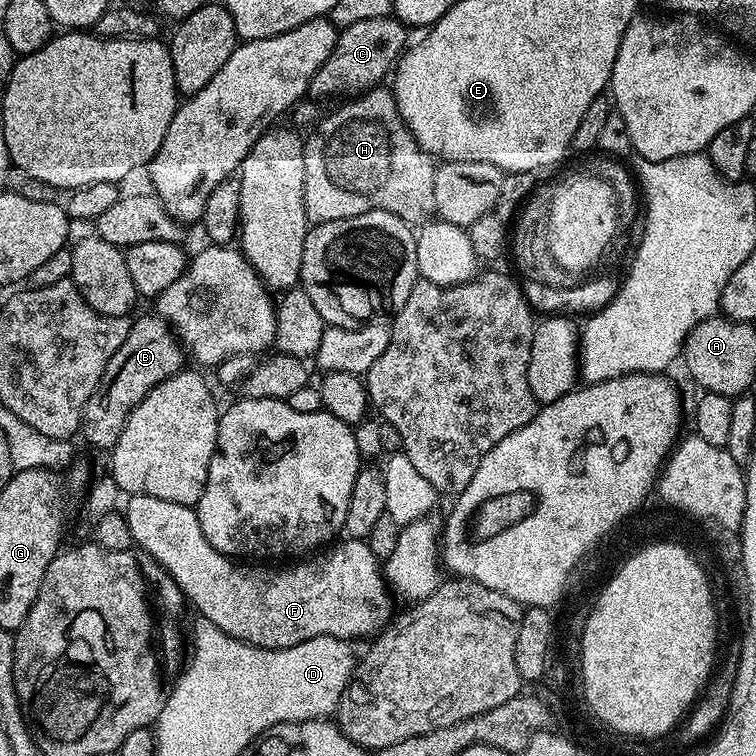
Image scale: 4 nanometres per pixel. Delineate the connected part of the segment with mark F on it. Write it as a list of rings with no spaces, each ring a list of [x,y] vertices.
[[[129,495],[127,497],[124,515],[127,525],[131,532],[133,543],[145,554],[152,557],[153,561],[160,565],[161,568],[179,585],[181,593],[192,600],[193,604],[198,608],[197,612],[203,619],[214,623],[220,630],[226,634],[230,634],[234,638],[238,638],[243,644],[252,644],[255,648],[271,650],[274,648],[289,648],[290,646],[298,646],[298,642],[306,642],[310,638],[318,638],[319,636],[333,636],[339,640],[349,642],[355,641],[355,636],[368,636],[379,633],[393,619],[392,600],[389,585],[386,583],[386,577],[382,571],[381,561],[376,559],[376,555],[370,550],[370,546],[363,540],[354,540],[344,538],[335,546],[329,547],[327,550],[317,551],[315,554],[309,555],[307,558],[297,559],[289,568],[260,568],[264,566],[252,566],[256,568],[243,568],[243,563],[223,555],[220,551],[215,550],[214,546],[209,544],[209,540],[202,533],[201,523],[198,522],[195,509],[191,505],[182,503],[169,502],[166,499],[154,498],[150,495]]]

